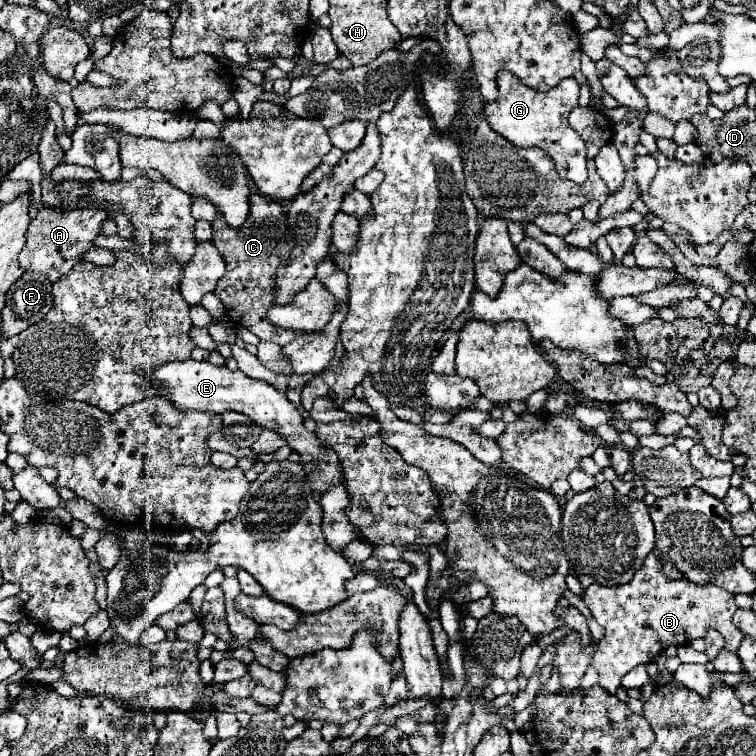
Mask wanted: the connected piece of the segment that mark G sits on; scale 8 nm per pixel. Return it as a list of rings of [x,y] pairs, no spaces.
[[[508,70],[498,72],[498,98],[484,106],[486,120],[494,132],[504,136],[514,146],[542,148],[556,164],[558,176],[572,180],[574,184],[584,184],[588,180],[586,168],[586,144],[584,140],[570,128],[568,114],[578,106],[580,84],[574,78],[562,80],[550,92],[536,92],[522,84],[518,76]]]

